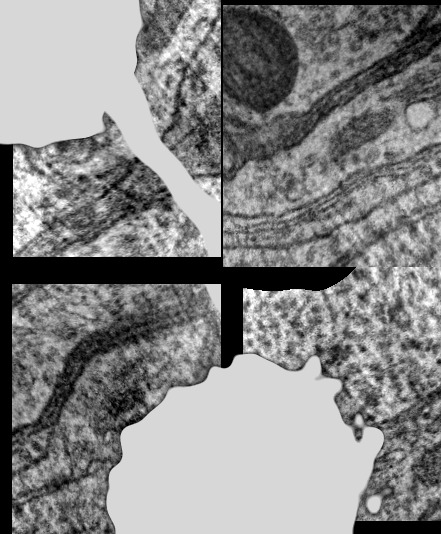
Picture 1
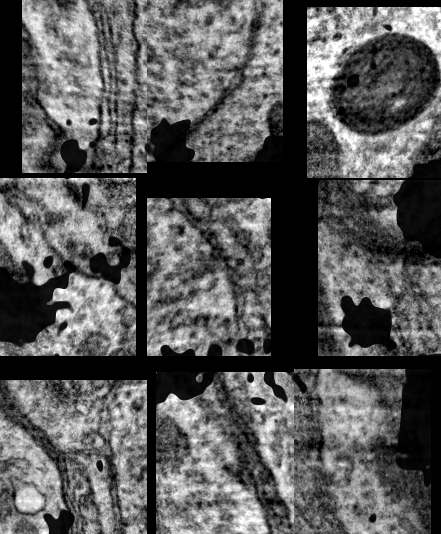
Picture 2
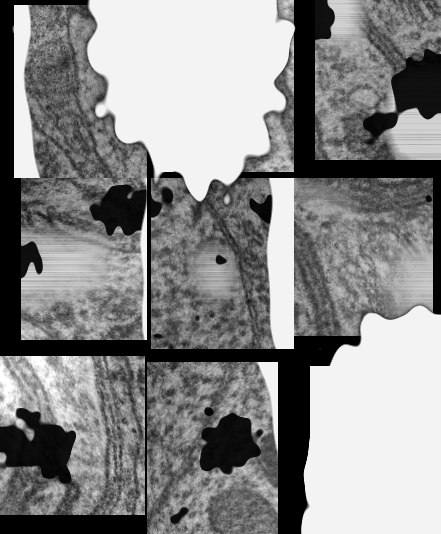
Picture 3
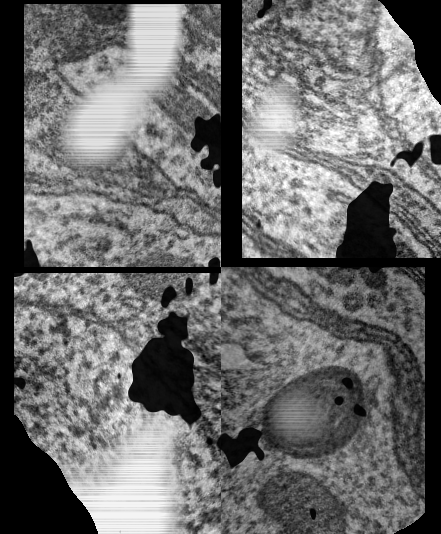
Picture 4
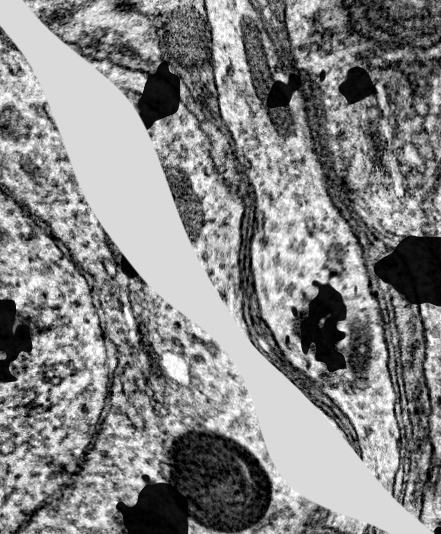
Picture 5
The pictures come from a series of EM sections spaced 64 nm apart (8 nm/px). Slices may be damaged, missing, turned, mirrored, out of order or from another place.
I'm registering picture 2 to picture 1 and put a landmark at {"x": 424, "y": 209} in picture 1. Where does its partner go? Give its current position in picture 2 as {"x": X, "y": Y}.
{"x": 113, "y": 507}

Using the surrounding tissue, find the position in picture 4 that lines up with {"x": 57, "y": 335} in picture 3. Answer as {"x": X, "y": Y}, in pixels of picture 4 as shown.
{"x": 50, "y": 305}

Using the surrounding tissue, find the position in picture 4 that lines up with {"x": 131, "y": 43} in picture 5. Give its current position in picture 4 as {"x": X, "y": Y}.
{"x": 39, "y": 170}

